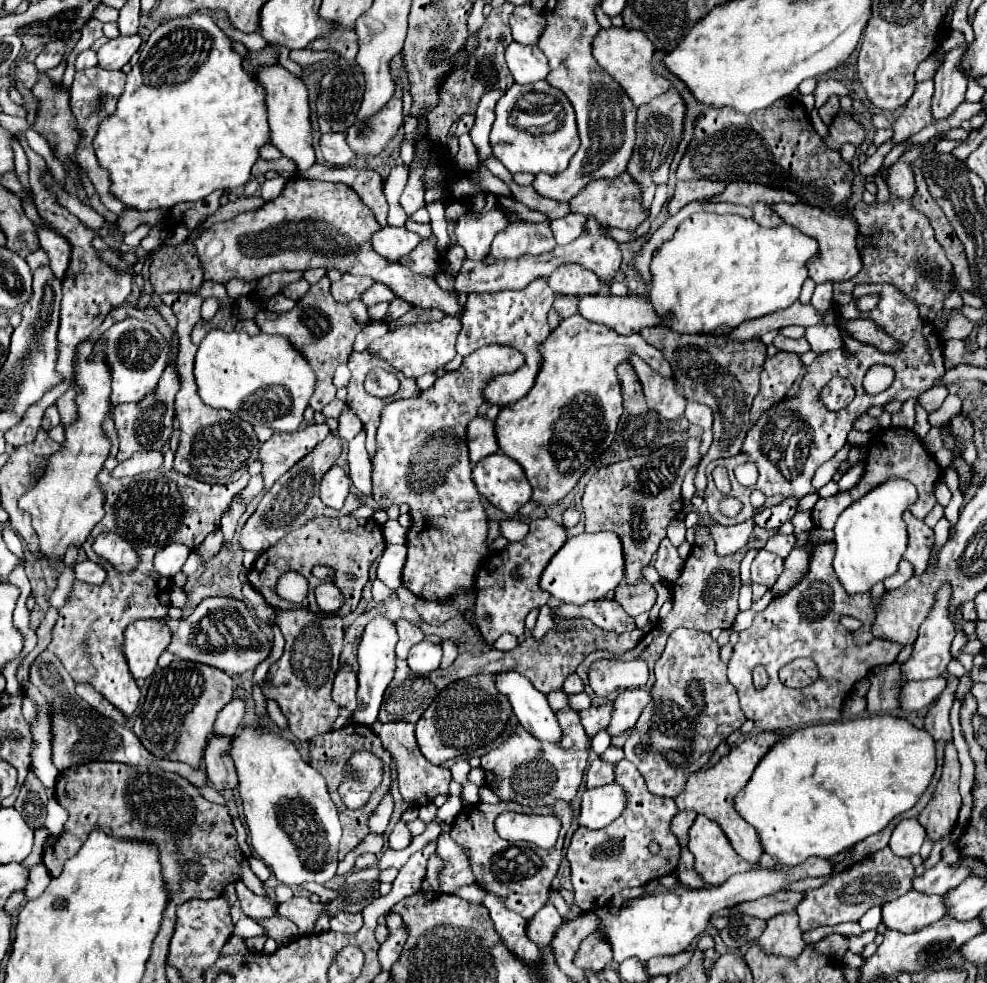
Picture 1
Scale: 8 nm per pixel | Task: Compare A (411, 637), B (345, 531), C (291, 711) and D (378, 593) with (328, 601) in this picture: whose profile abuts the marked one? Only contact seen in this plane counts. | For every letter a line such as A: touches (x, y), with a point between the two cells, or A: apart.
A: apart
B: touches (339, 588)
C: touches (326, 613)
D: apart

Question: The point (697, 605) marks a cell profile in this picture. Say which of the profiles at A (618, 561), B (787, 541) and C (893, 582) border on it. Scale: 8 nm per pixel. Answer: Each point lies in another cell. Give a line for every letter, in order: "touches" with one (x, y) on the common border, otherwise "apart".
A: apart
B: touches (769, 538)
C: apart

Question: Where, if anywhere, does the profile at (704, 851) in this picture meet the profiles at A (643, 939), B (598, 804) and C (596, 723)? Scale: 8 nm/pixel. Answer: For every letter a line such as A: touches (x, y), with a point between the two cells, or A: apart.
A: touches (730, 876)
B: apart
C: apart

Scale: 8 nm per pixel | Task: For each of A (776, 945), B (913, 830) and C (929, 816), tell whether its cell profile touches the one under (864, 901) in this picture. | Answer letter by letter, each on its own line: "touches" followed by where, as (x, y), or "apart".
A: touches (797, 921)
B: touches (896, 854)
C: apart

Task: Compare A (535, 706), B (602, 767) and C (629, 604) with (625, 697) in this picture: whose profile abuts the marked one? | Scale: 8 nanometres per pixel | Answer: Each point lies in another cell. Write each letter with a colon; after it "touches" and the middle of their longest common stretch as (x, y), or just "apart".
A: apart
B: apart
C: apart

